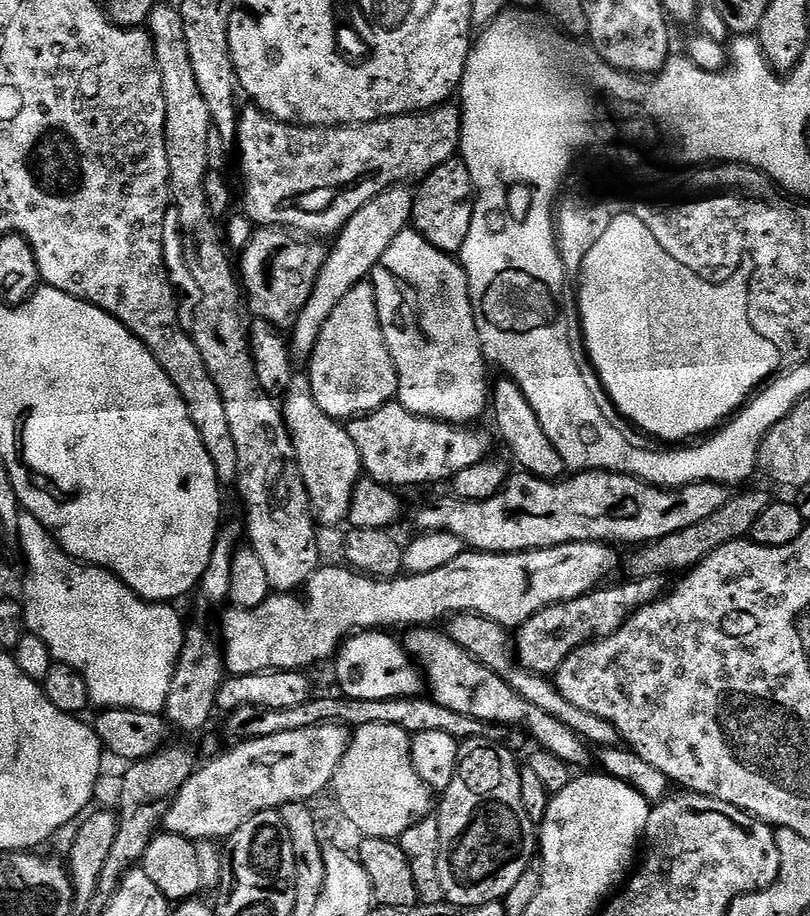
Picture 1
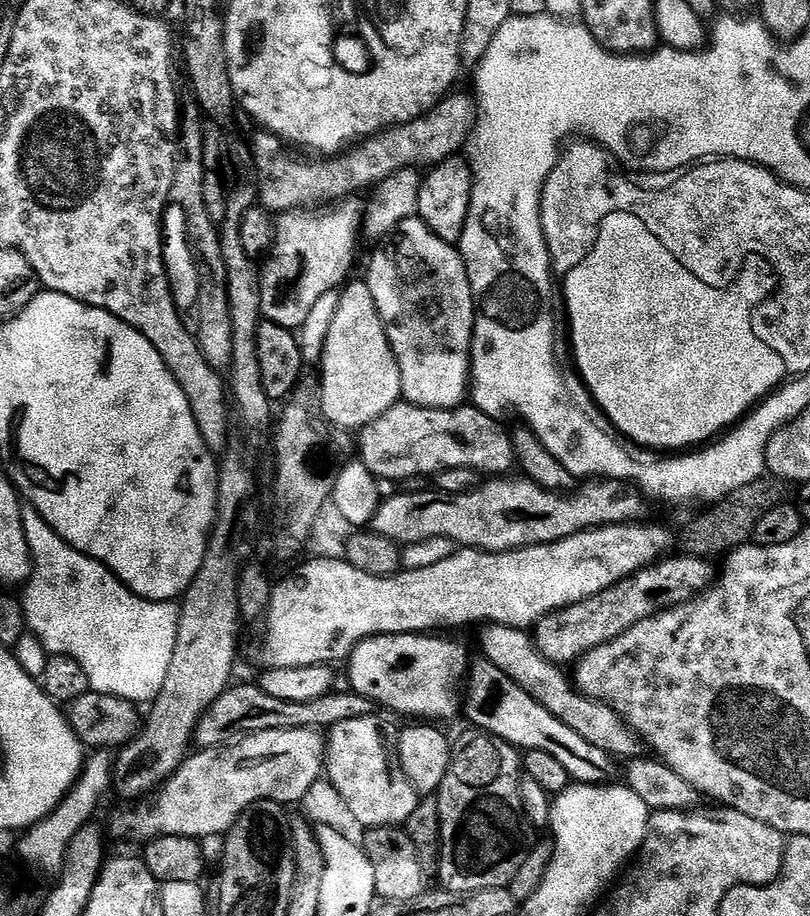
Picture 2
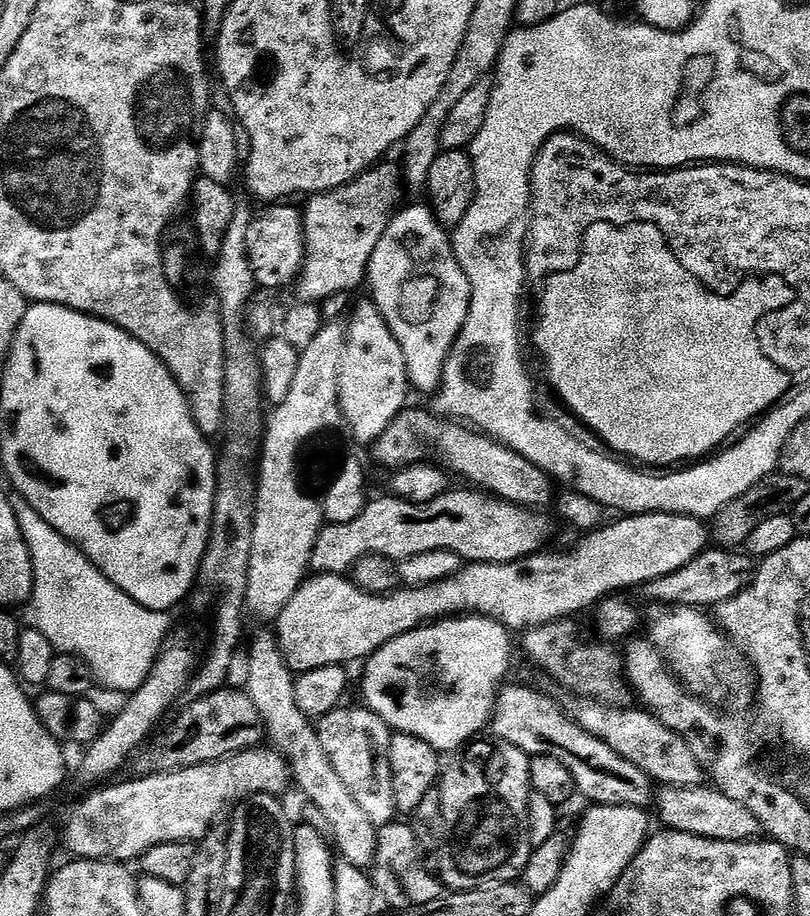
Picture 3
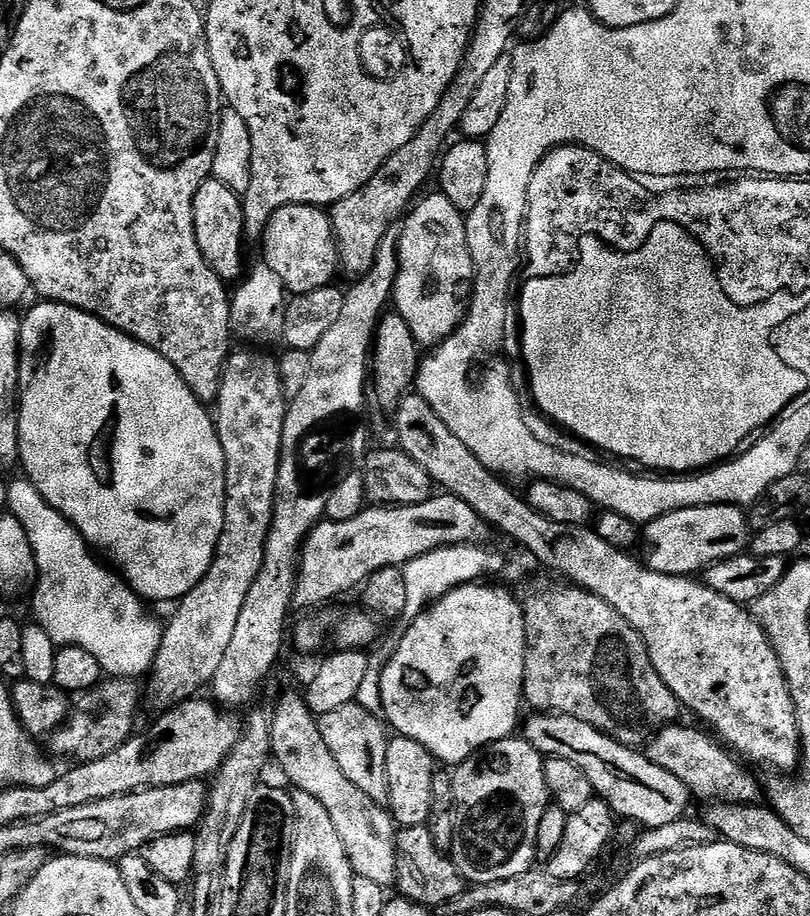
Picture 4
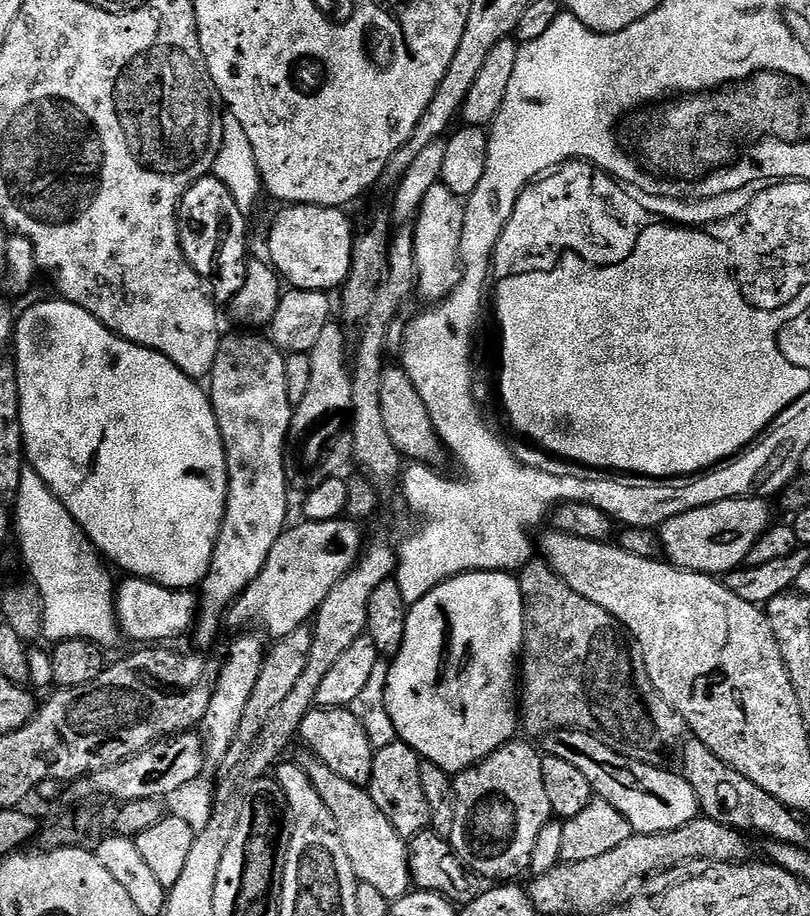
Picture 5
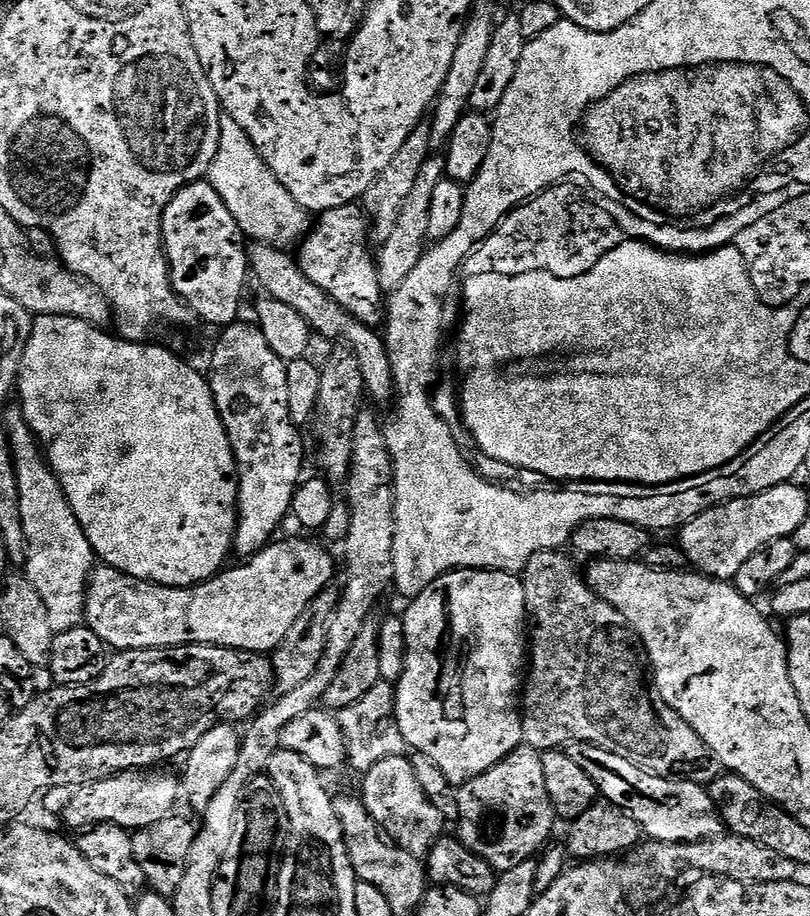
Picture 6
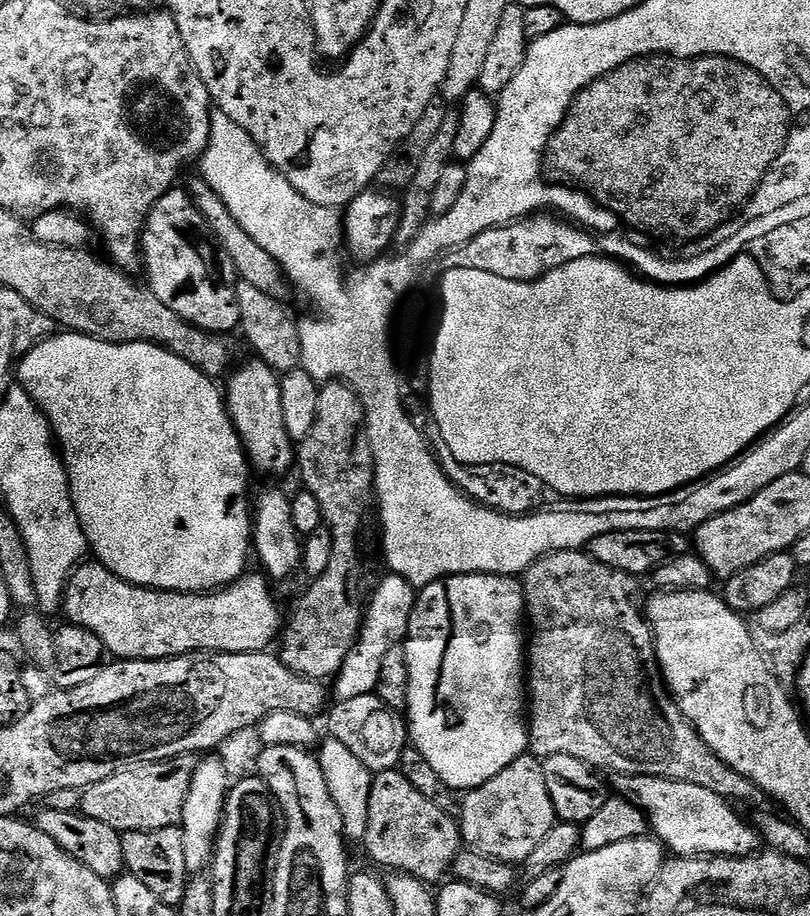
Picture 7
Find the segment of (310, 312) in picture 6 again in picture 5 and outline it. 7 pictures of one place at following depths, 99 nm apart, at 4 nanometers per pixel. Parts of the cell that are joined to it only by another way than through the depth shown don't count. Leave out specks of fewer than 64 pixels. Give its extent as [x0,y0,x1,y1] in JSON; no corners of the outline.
[378,367,446,466]

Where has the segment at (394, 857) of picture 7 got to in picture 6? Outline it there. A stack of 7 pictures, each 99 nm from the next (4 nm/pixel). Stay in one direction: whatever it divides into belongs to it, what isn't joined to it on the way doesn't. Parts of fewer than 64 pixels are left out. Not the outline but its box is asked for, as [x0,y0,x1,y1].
[358,754,446,857]

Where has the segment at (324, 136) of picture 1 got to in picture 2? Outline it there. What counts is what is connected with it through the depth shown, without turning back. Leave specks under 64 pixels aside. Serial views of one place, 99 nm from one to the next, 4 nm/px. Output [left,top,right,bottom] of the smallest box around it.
[255,91,478,213]

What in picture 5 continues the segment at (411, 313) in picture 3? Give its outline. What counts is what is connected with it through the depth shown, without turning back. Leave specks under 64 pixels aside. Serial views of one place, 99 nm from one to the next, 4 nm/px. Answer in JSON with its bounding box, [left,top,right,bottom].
[414,184,466,300]

